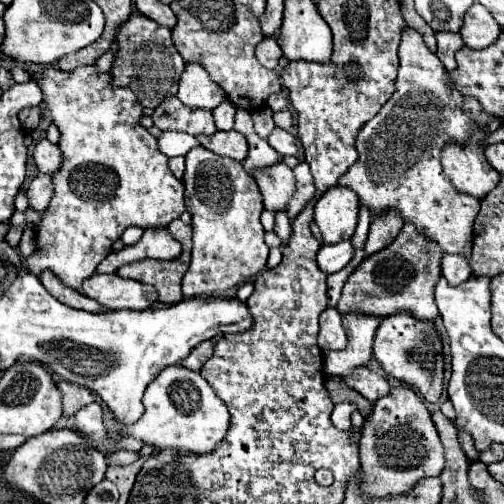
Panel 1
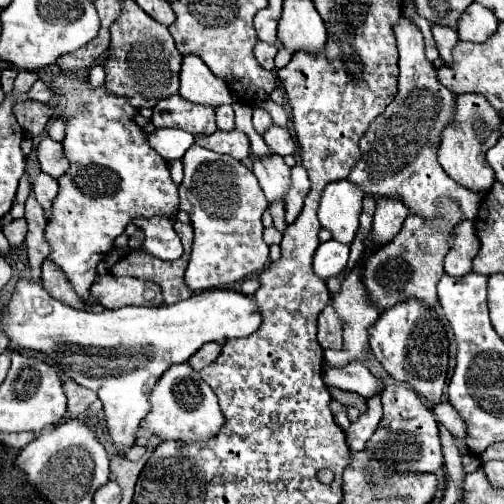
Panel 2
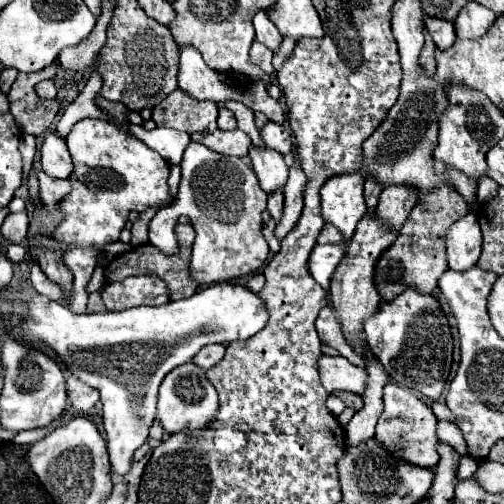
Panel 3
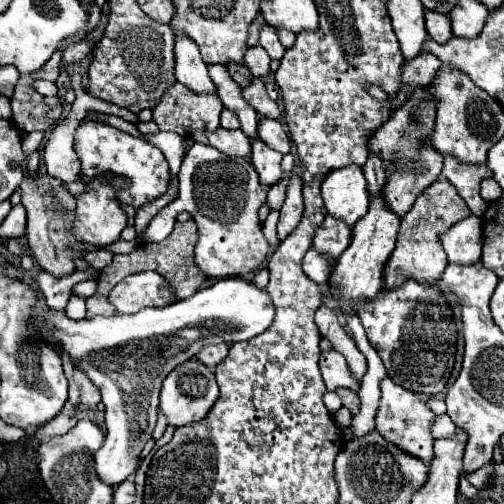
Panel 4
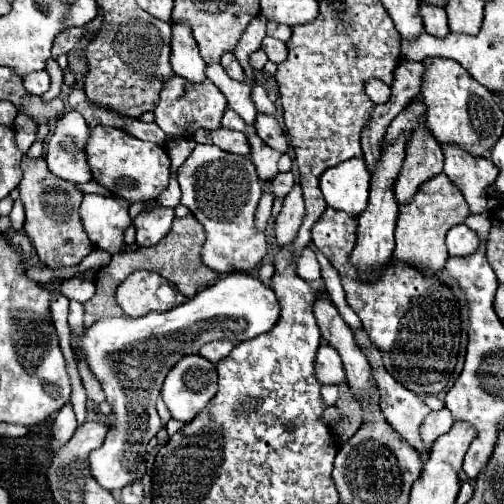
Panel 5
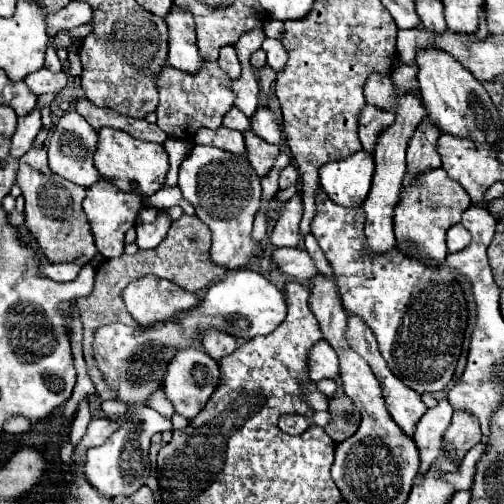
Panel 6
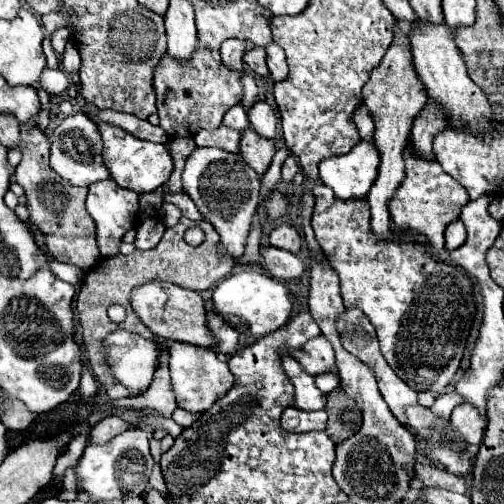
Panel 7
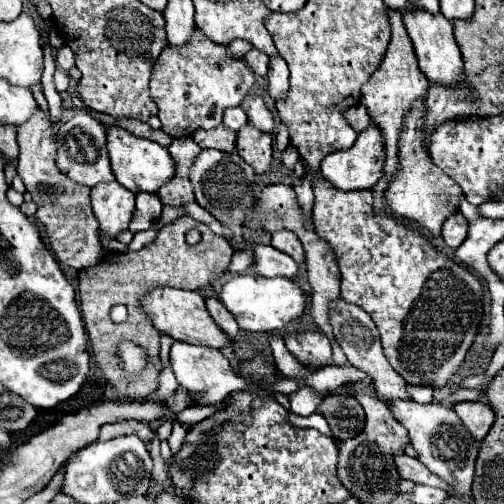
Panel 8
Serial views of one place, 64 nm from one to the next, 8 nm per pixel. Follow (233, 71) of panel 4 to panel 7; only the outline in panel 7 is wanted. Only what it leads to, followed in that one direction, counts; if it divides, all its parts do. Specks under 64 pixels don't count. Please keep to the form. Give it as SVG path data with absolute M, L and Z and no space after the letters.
M228 40L220 46L220 56L222 56L222 62L226 62L228 68L232 68L234 72L240 70L240 60L242 60L242 54L244 54L244 44L238 42L238 40Z

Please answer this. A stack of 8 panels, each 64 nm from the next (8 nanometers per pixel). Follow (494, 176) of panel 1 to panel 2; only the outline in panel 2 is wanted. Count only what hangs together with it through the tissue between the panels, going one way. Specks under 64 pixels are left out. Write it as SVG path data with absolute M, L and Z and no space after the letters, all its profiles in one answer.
M460 94L456 100L456 120L460 120L460 128L448 128L444 132L444 140L440 144L440 166L444 172L456 180L460 186L482 194L492 188L496 182L494 170L486 162L486 150L492 148L500 140L500 116L496 116L496 110L476 94Z

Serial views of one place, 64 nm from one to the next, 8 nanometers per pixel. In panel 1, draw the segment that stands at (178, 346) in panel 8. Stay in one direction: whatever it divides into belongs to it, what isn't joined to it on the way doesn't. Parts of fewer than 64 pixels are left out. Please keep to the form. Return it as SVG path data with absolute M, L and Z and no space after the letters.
M178 364L164 368L158 380L146 388L142 404L144 414L140 416L138 422L122 424L112 414L108 414L106 424L116 438L124 436L136 438L142 442L142 446L152 446L154 452L172 448L196 456L210 454L220 446L230 426L230 412L226 404L216 396L214 388L198 372L192 372Z

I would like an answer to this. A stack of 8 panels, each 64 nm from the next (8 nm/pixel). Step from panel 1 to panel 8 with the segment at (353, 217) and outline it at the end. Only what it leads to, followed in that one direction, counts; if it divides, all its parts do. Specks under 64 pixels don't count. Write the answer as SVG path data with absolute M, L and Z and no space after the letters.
M376 124L368 128L368 132L360 132L356 144L350 150L340 150L328 154L322 164L320 172L324 180L328 180L334 188L340 192L354 192L354 190L366 190L376 184L380 178L380 168L384 166L384 144L380 144L380 132L376 132Z

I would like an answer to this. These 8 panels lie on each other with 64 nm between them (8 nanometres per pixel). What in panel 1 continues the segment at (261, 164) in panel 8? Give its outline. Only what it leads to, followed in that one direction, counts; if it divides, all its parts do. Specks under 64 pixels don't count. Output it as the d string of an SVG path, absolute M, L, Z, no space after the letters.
M284 162L276 164L276 168L268 168L268 172L260 172L256 182L266 210L284 212L288 208L288 202L296 192L296 182L294 172Z

